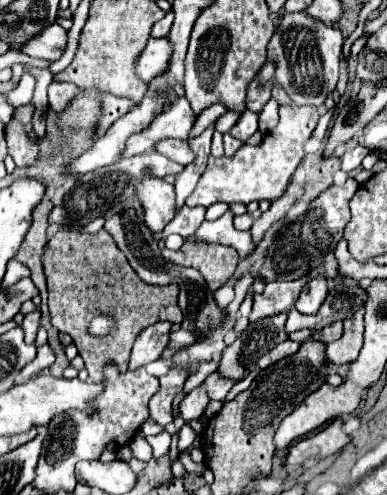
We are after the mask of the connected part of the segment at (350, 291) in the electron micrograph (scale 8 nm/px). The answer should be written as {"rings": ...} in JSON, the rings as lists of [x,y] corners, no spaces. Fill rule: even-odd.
{"rings":[[[330,284],[330,294],[324,300],[322,308],[314,316],[302,316],[298,310],[288,312],[286,322],[286,334],[292,334],[296,330],[322,330],[324,326],[330,326],[336,320],[346,320],[354,314],[354,308],[358,304],[364,304],[366,292],[360,290],[356,284]]]}

